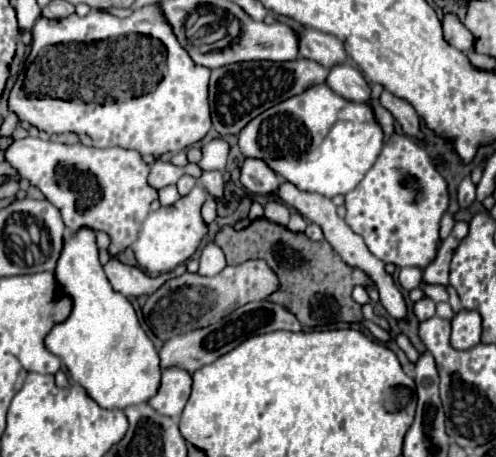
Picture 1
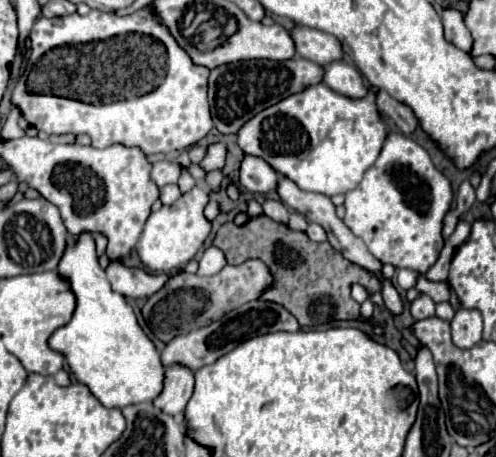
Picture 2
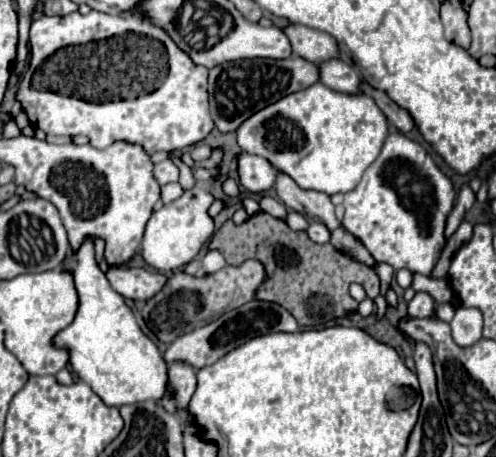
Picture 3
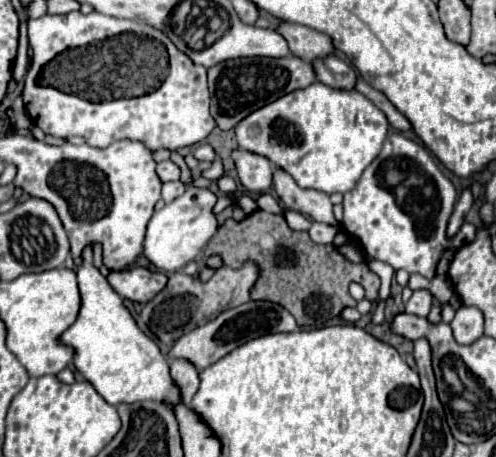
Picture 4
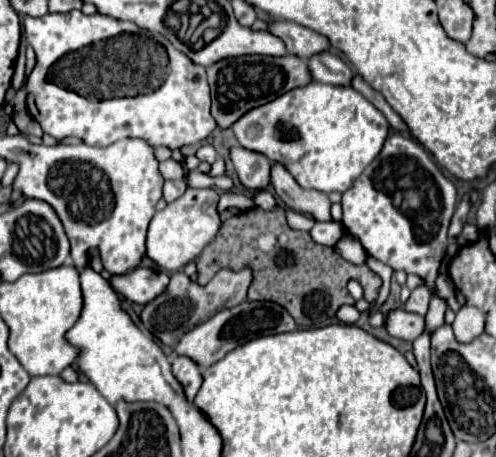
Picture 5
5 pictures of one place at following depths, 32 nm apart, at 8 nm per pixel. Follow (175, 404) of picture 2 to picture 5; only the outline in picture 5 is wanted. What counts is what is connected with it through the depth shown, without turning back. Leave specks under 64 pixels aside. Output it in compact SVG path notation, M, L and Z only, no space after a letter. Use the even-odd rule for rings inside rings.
M172 354L170 362L172 362L174 376L182 382L186 396L192 402L194 396L198 394L198 390L200 390L200 384L202 384L202 368L194 360L188 360L188 356Z

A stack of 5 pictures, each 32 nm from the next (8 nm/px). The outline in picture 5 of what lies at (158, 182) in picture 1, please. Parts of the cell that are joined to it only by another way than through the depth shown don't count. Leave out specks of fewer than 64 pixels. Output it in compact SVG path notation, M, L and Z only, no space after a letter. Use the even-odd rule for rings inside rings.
M174 158L160 162L160 172L166 180L178 180L184 178L184 166L180 162L176 162Z

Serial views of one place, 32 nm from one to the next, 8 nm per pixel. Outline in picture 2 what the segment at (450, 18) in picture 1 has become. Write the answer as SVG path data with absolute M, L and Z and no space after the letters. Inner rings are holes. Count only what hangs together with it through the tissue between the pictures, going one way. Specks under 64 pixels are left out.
M444 8L442 10L442 22L444 22L444 36L448 42L458 46L464 52L470 52L472 48L472 36L464 24L464 14L456 8Z

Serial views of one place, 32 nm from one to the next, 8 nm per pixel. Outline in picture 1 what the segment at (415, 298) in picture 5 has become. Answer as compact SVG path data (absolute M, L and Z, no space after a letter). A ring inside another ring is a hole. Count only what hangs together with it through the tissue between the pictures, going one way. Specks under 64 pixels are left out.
M424 296L424 298L420 298L418 302L414 302L412 312L414 312L414 316L416 316L418 320L428 320L428 318L434 316L434 308L436 308L436 304L434 304L428 296Z

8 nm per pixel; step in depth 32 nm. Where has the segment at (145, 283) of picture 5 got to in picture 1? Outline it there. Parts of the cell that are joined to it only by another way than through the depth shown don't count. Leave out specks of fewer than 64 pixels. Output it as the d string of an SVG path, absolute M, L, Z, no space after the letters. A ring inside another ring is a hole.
M110 258L110 262L104 266L106 276L112 284L112 288L124 296L150 296L152 292L156 292L166 280L169 279L171 274L160 274L160 276L150 276L140 268L134 266L126 266L116 258Z

